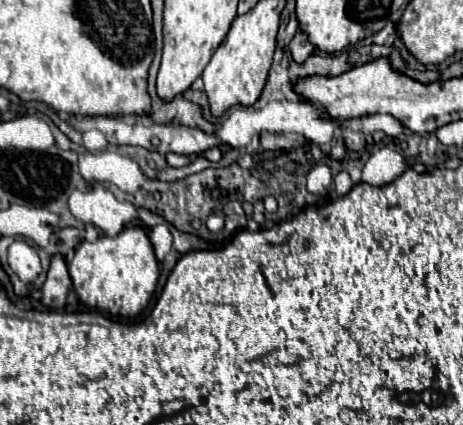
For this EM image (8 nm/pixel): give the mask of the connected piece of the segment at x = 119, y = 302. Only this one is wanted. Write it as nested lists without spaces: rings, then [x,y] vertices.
[[[128,227],[116,237],[100,237],[98,241],[82,241],[70,261],[70,279],[80,301],[88,307],[110,313],[112,317],[138,317],[158,283],[158,261],[148,235],[138,227]]]

